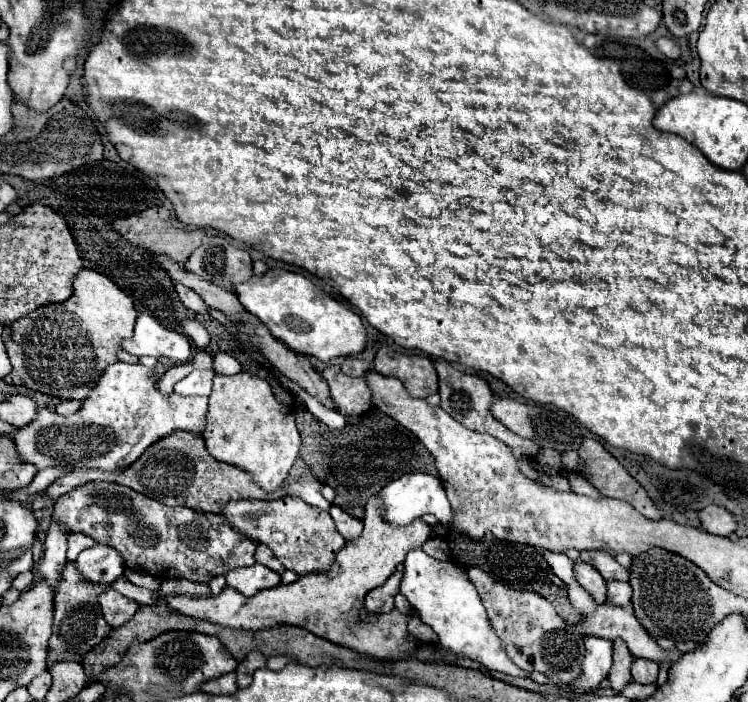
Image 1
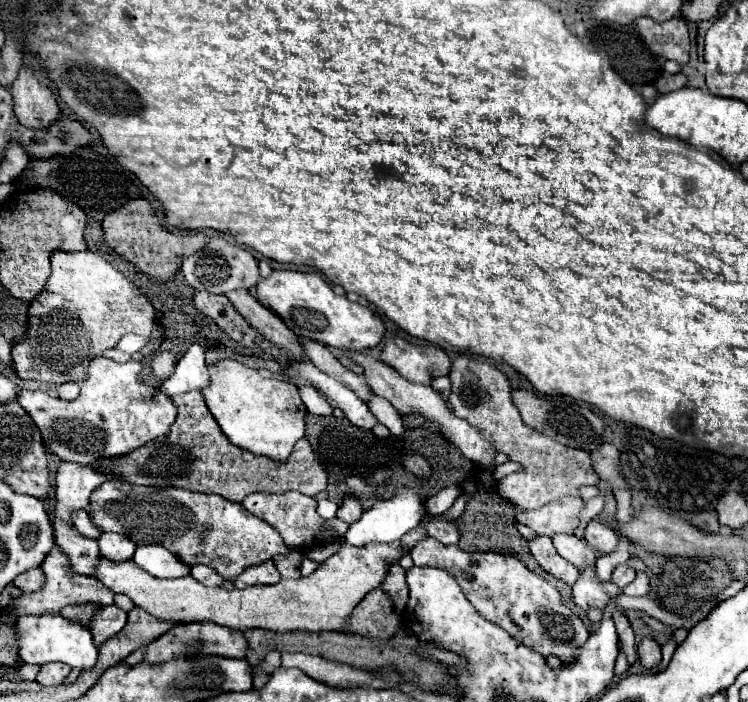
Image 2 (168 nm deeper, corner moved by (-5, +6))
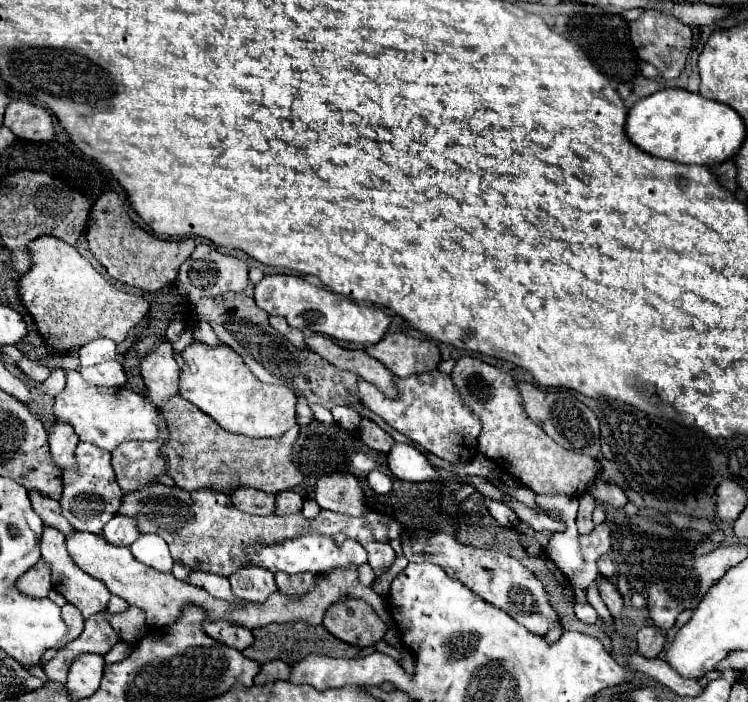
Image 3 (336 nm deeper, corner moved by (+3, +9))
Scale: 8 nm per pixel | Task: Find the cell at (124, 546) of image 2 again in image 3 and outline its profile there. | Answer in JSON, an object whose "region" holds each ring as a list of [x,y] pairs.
{"region":[[[114,517],[112,521],[108,521],[104,525],[102,537],[116,547],[130,547],[136,539],[138,539],[140,531],[136,527],[136,523],[130,517]]]}

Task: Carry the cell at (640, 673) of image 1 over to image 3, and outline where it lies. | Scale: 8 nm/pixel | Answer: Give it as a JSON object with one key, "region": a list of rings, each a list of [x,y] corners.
{"region":[[[642,627],[636,635],[636,643],[638,643],[638,653],[646,659],[652,659],[658,657],[658,653],[664,649],[666,637],[656,627]]]}

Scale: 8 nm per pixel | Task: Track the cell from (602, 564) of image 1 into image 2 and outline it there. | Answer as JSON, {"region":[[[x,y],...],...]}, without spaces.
{"region":[[[598,518],[592,520],[586,530],[584,530],[584,536],[588,540],[590,546],[598,548],[602,554],[610,554],[616,550],[616,544],[618,544],[618,538],[616,538],[616,532],[612,528],[608,528],[608,524],[600,522]]]}

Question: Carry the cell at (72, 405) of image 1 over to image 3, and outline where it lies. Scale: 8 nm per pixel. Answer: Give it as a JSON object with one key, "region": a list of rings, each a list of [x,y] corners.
{"region":[[[54,369],[52,375],[40,385],[40,389],[50,395],[50,397],[56,397],[62,389],[64,389],[64,383],[66,383],[66,371],[64,369]]]}

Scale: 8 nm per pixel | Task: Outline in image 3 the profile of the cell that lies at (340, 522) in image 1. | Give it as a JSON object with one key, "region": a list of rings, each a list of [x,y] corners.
{"region":[[[332,473],[316,483],[316,503],[322,509],[360,517],[366,511],[364,493],[350,473]]]}

